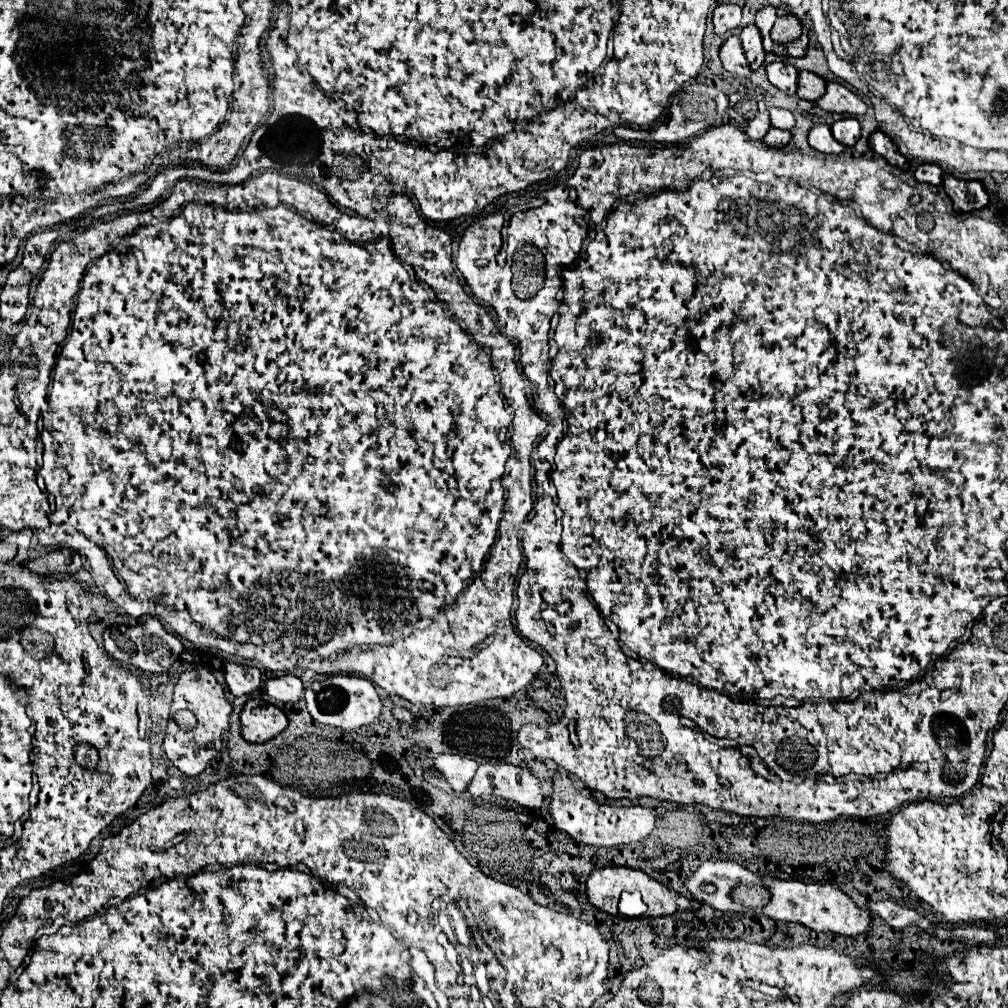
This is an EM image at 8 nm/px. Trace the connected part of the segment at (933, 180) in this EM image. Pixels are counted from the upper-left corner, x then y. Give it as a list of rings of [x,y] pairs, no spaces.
[[[921,164],[917,170],[915,170],[915,178],[917,182],[925,182],[925,184],[933,184],[933,186],[939,186],[941,184],[941,168],[937,164]]]

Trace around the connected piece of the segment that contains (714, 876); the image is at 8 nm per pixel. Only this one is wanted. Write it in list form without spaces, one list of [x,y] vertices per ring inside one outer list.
[[[709,860],[687,876],[685,888],[693,894],[697,902],[707,904],[713,910],[735,912],[739,910],[739,904],[735,904],[735,900],[731,898],[731,888],[739,880],[759,880],[759,878],[749,870],[743,870],[741,864],[733,860]]]

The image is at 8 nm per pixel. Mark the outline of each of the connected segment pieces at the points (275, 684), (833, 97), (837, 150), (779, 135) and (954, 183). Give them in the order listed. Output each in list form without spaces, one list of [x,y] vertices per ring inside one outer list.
[[[285,674],[277,678],[269,678],[265,682],[265,692],[271,700],[277,702],[297,702],[303,698],[303,684],[297,676]]]
[[[827,82],[827,92],[817,100],[817,106],[825,112],[839,112],[853,116],[863,116],[867,110],[865,102],[855,92],[837,82]]]
[[[821,124],[821,126],[813,126],[809,130],[807,142],[813,150],[823,152],[823,154],[841,154],[845,148],[831,136],[831,128]]]
[[[769,128],[769,132],[763,138],[763,142],[771,148],[783,148],[787,146],[789,140],[791,140],[791,134],[787,130],[775,130],[775,128]]]
[[[951,174],[943,176],[943,188],[947,196],[953,202],[955,212],[973,212],[987,206],[989,196],[981,182],[969,182],[969,180],[957,180]]]

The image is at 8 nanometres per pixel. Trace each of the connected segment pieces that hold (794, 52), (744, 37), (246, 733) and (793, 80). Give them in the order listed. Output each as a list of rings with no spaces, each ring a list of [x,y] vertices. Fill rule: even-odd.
[[[803,32],[795,42],[791,42],[791,44],[787,44],[787,54],[789,56],[803,56],[805,54],[805,50],[807,50],[807,34]]]
[[[749,24],[749,26],[743,28],[743,32],[739,36],[741,36],[741,42],[743,42],[745,56],[749,60],[749,68],[757,70],[765,60],[765,50],[763,50],[763,44],[761,44],[759,30],[755,28],[755,24]]]
[[[249,698],[241,712],[241,736],[247,742],[263,744],[287,728],[287,716],[275,704]]]
[[[773,62],[767,66],[767,76],[773,86],[787,94],[795,94],[797,90],[797,70],[787,62]]]

